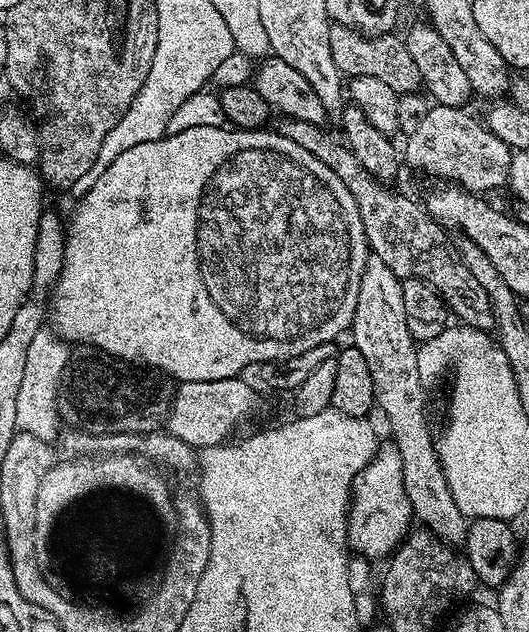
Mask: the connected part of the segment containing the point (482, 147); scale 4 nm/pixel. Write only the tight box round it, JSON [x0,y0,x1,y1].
[404,104,512,195]

